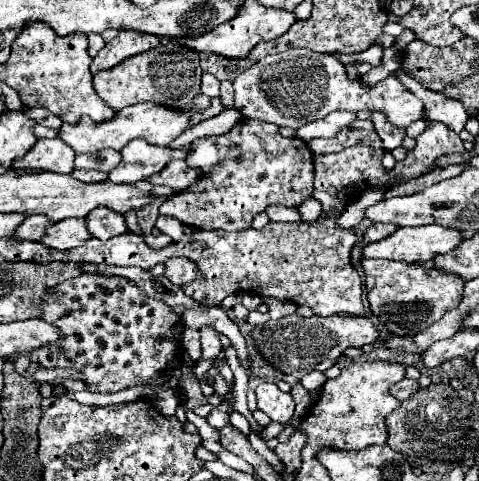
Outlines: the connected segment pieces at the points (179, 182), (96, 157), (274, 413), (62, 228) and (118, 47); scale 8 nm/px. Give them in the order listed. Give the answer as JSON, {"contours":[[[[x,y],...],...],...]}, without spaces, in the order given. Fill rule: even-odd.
{"contours":[[[[174,159],[160,173],[152,175],[148,181],[152,185],[170,185],[174,191],[184,191],[184,189],[188,189],[192,183],[196,183],[202,177],[204,177],[202,171],[196,171],[196,169],[188,167],[186,161]]],[[[104,149],[92,155],[76,155],[74,167],[76,169],[98,169],[104,173],[110,173],[112,167],[116,167],[120,161],[120,153],[112,149]]],[[[260,383],[256,387],[258,409],[272,421],[286,425],[294,417],[294,399],[290,393],[282,393],[274,383]]],[[[64,219],[46,229],[40,243],[50,249],[68,251],[90,239],[92,235],[86,229],[86,219]]],[[[120,31],[94,57],[94,61],[90,65],[90,73],[96,75],[100,71],[108,71],[108,69],[120,65],[124,59],[128,59],[132,55],[140,55],[144,51],[158,47],[158,43],[160,43],[160,37],[156,37],[156,35],[144,35],[144,33],[138,33],[138,31]]]]}

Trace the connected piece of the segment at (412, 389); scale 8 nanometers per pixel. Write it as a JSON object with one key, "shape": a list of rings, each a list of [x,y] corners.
{"shape":[[[402,379],[400,383],[392,385],[390,389],[392,389],[392,395],[394,395],[396,399],[404,401],[404,399],[408,399],[412,393],[416,393],[416,391],[420,389],[420,385],[418,385],[416,381],[412,381],[412,379]]]}

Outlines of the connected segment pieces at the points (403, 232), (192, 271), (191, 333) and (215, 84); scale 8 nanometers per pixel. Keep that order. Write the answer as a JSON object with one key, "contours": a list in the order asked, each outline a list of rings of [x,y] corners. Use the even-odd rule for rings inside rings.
{"contours":[[[[424,225],[424,227],[400,227],[394,235],[370,243],[364,247],[364,255],[370,259],[392,261],[430,261],[436,255],[444,255],[462,243],[462,233],[450,227]]],[[[174,257],[166,261],[166,271],[164,275],[174,283],[174,285],[184,285],[190,283],[196,277],[196,263],[184,257]]],[[[190,327],[184,329],[182,347],[184,347],[184,351],[190,355],[190,359],[194,363],[200,361],[200,333],[196,329],[190,329]]],[[[204,73],[204,75],[202,75],[202,93],[208,95],[210,99],[214,99],[214,97],[218,97],[218,93],[220,93],[218,89],[220,89],[220,81],[218,81],[214,75]]]]}

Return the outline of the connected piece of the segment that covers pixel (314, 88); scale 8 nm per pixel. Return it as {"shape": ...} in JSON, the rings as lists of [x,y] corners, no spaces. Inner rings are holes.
{"shape":[[[288,49],[284,53],[268,55],[240,73],[234,81],[236,109],[246,119],[258,119],[278,127],[298,129],[310,121],[324,119],[332,111],[386,111],[388,121],[398,127],[408,127],[422,117],[422,101],[404,89],[404,85],[388,75],[374,87],[364,87],[360,79],[350,81],[344,65],[324,53],[308,49]]]}

